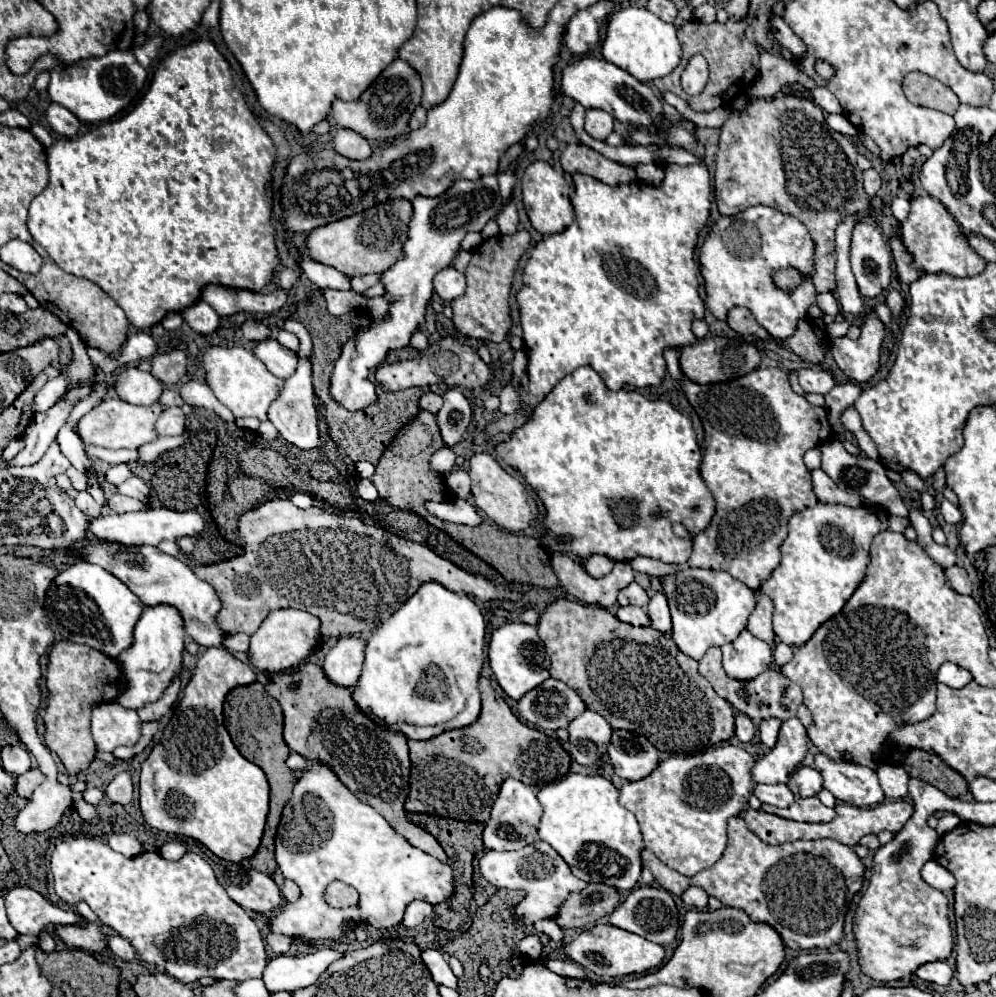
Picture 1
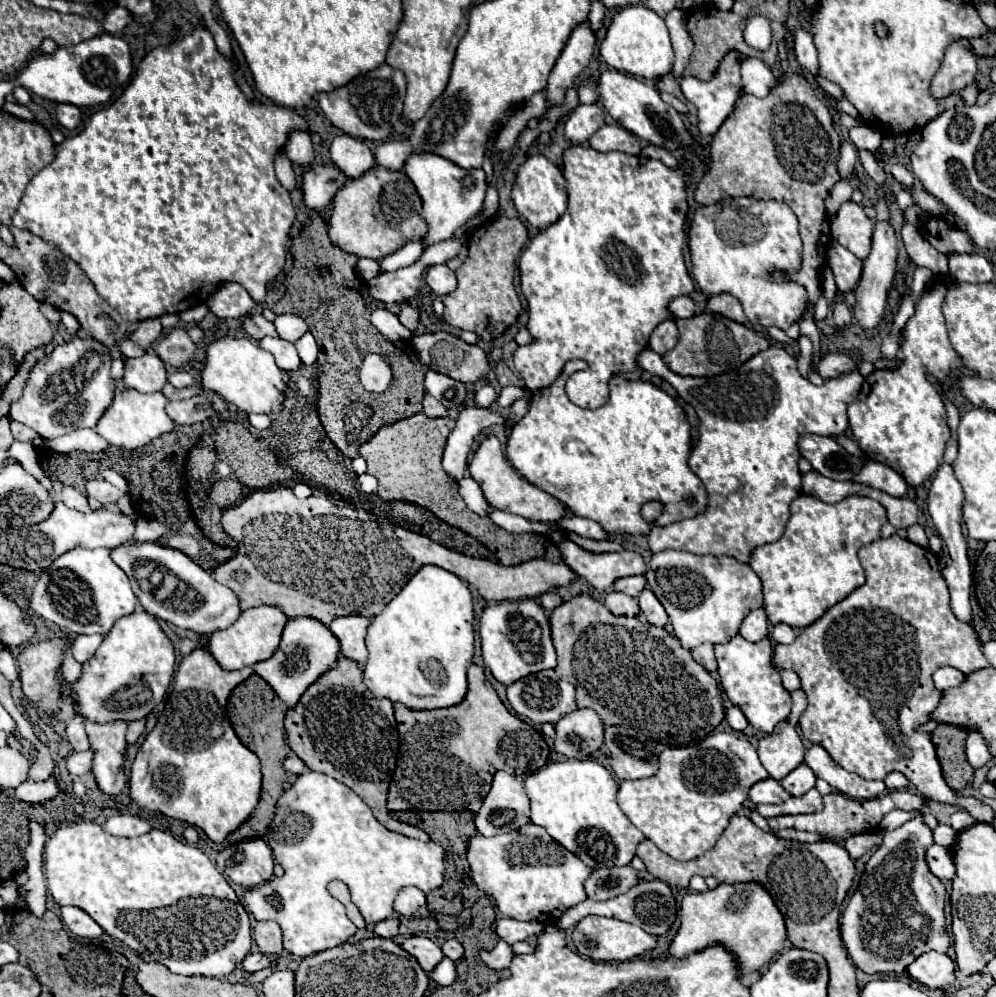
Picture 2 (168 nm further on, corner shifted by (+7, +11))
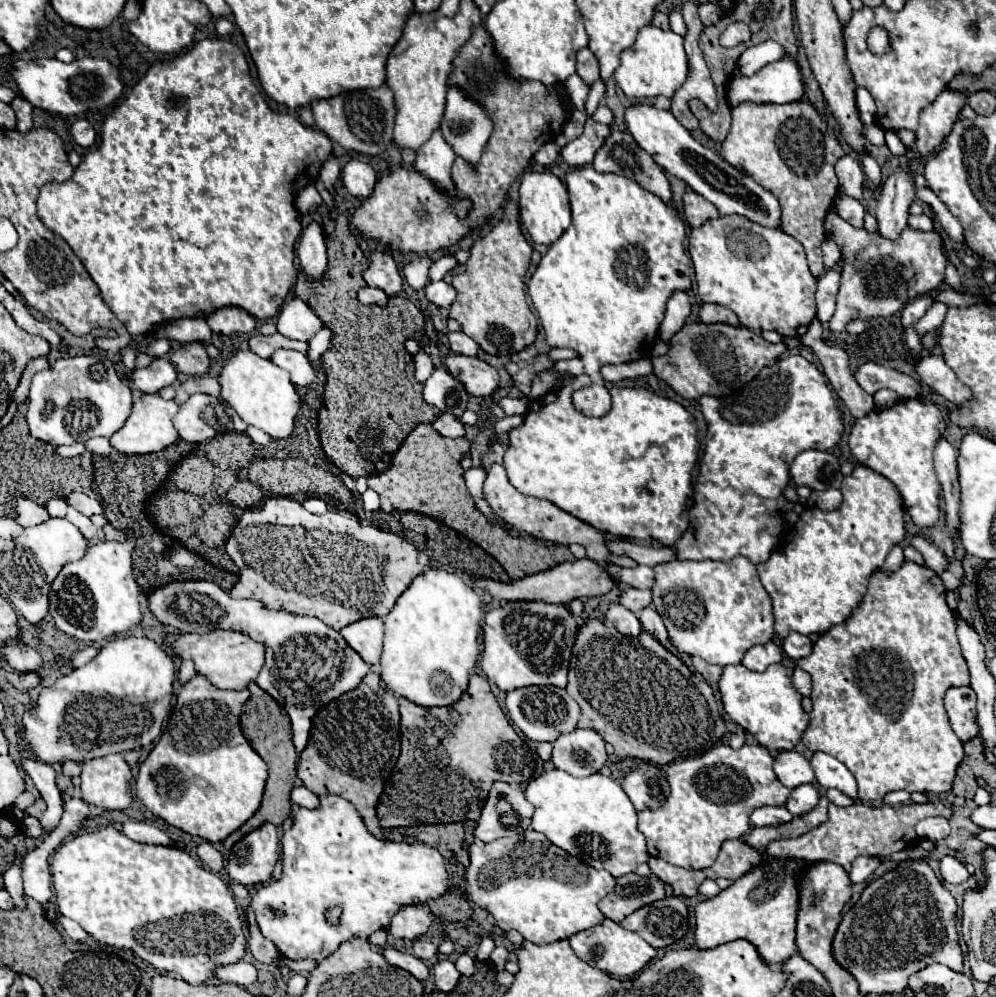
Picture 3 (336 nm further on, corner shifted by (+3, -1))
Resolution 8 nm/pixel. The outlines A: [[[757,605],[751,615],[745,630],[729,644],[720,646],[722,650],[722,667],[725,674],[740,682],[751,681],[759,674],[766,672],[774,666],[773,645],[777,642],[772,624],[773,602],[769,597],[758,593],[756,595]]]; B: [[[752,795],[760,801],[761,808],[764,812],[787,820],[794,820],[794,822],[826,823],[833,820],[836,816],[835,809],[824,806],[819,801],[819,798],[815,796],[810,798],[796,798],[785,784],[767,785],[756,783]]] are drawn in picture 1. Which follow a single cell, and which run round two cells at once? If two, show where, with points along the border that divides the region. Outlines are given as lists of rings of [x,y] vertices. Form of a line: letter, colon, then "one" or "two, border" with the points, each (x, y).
A: two, border (746, 629), (759, 638), (772, 646)
B: two, border (796, 798), (787, 807), (777, 807), (768, 803), (761, 804)

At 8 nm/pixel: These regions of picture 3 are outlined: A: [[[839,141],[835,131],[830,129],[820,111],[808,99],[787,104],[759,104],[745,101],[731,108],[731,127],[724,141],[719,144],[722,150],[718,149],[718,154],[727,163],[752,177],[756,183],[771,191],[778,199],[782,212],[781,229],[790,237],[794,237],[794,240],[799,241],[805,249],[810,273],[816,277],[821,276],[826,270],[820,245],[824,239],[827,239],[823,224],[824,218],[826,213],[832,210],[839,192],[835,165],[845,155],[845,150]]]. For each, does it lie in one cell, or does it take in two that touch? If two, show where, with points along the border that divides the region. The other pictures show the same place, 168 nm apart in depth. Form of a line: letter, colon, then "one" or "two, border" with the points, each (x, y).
A: one

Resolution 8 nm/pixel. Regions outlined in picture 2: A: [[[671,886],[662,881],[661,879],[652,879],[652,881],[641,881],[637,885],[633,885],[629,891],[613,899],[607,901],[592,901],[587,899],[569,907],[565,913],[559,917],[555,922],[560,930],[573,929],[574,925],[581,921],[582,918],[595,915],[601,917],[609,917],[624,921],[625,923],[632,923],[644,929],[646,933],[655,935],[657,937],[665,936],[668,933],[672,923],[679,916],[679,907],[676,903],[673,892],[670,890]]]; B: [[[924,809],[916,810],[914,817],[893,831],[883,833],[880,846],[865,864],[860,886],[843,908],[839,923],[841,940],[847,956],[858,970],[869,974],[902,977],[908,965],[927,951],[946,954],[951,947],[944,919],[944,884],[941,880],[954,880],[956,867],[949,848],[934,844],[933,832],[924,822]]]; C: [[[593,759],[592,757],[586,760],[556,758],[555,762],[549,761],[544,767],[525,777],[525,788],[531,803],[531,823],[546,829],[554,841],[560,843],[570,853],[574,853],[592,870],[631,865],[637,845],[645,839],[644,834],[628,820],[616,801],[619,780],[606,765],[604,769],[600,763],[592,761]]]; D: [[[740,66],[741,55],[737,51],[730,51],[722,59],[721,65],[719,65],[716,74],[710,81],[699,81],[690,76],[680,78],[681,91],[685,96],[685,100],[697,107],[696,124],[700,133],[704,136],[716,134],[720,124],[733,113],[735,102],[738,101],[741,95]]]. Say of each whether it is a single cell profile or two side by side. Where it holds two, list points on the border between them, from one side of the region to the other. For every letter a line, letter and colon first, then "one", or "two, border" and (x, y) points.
A: one
B: two, border (933, 844), (925, 851), (924, 858), (929, 870), (941, 879)
C: one
D: one

